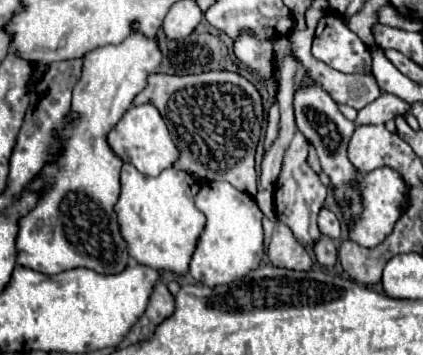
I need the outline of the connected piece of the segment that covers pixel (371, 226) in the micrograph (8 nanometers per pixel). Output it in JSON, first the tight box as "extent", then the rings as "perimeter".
{"extent":[349,168,407,248],"perimeter":[[[377,168],[377,170],[357,178],[357,182],[353,182],[353,186],[357,186],[357,192],[361,194],[363,212],[359,214],[357,220],[349,222],[349,238],[367,248],[377,246],[391,234],[397,218],[401,216],[401,210],[407,200],[407,184],[401,180],[401,176],[395,170]]]}

